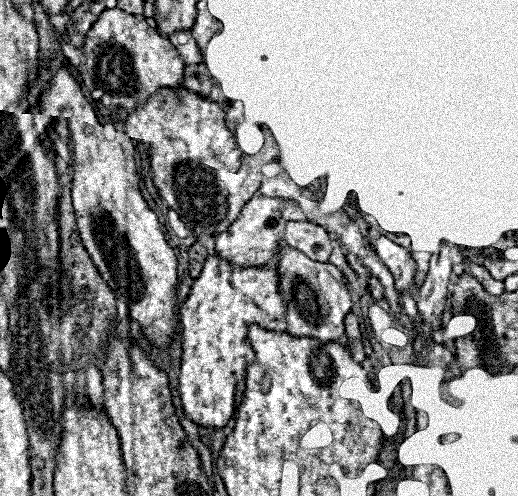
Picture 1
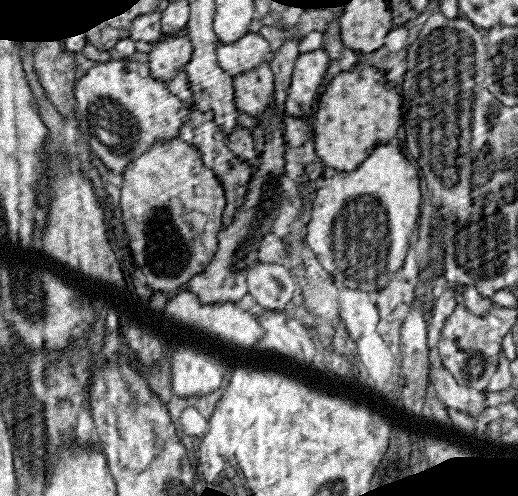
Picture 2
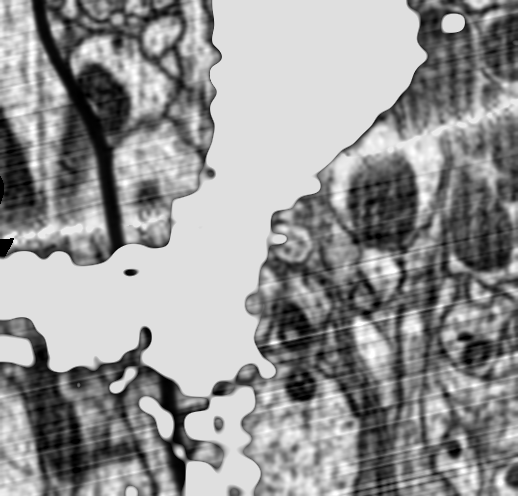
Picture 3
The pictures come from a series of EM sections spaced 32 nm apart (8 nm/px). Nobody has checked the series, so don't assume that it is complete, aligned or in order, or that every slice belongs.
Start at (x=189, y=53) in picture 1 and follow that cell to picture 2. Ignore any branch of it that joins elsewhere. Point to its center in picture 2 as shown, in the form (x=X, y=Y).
(x=178, y=85)

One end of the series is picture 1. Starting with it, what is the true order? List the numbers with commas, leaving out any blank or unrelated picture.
1, 2, 3

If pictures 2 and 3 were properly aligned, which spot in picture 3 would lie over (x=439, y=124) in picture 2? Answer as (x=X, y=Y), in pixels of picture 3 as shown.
(x=436, y=103)

